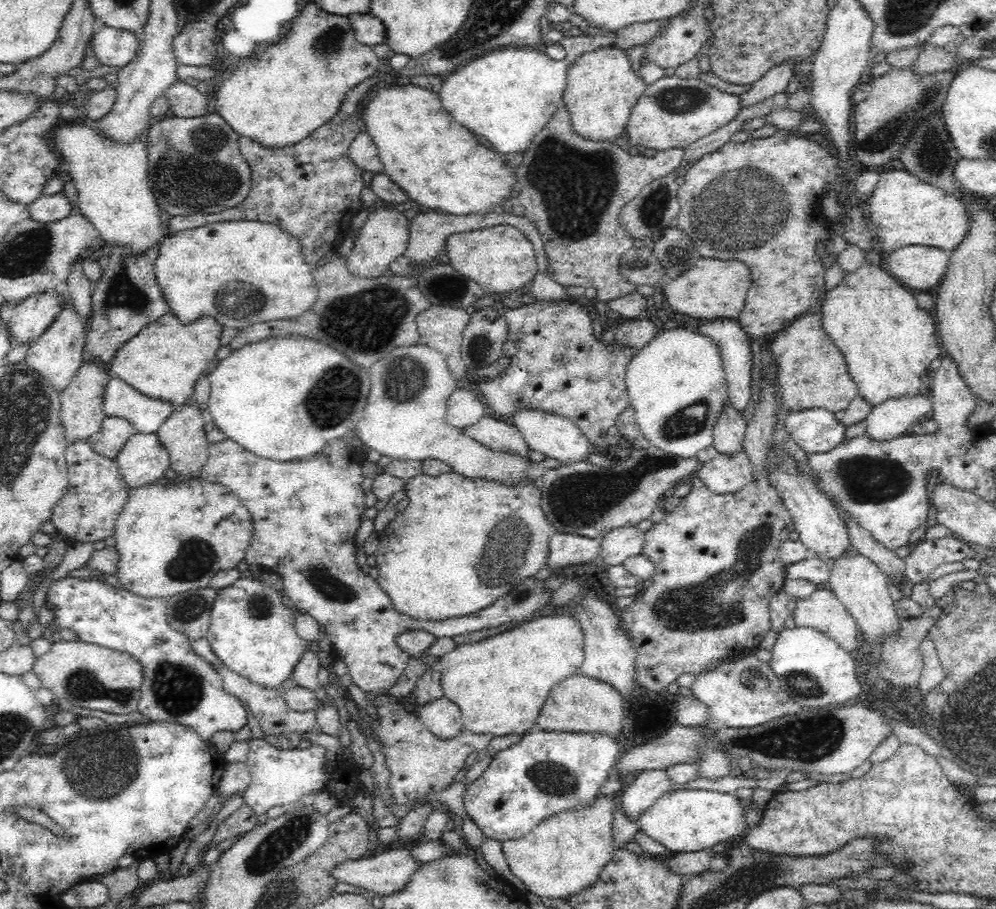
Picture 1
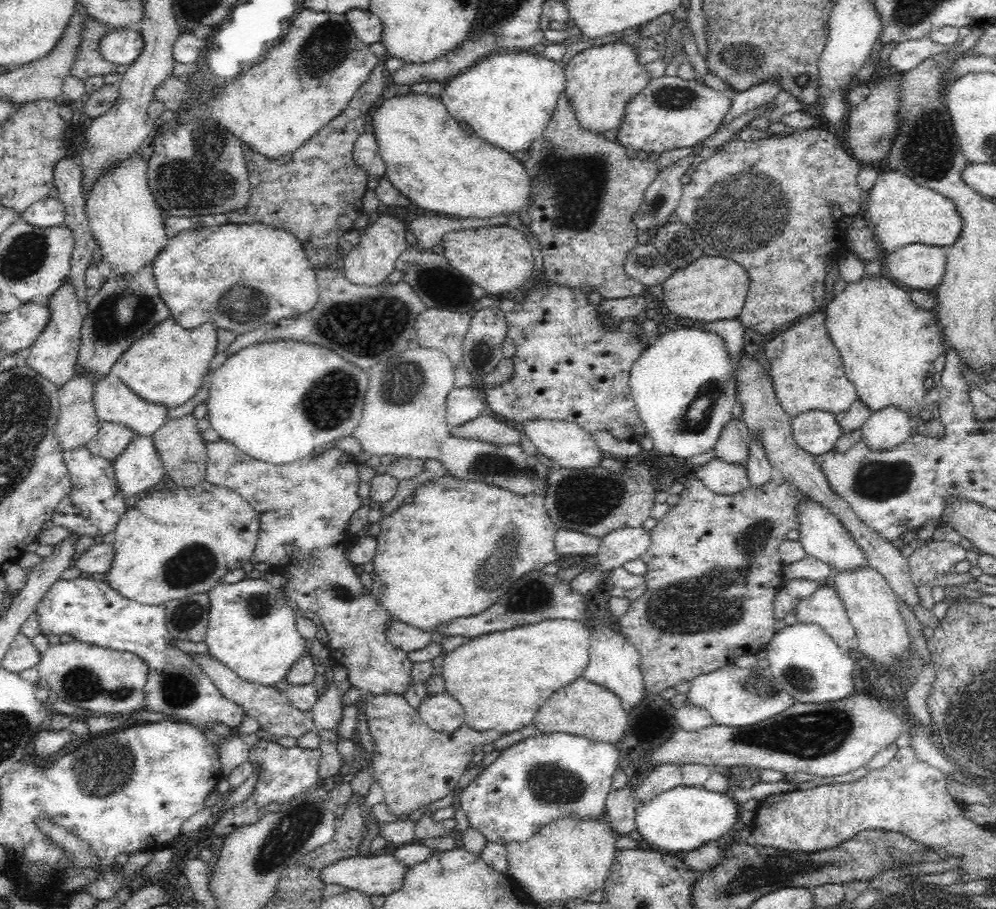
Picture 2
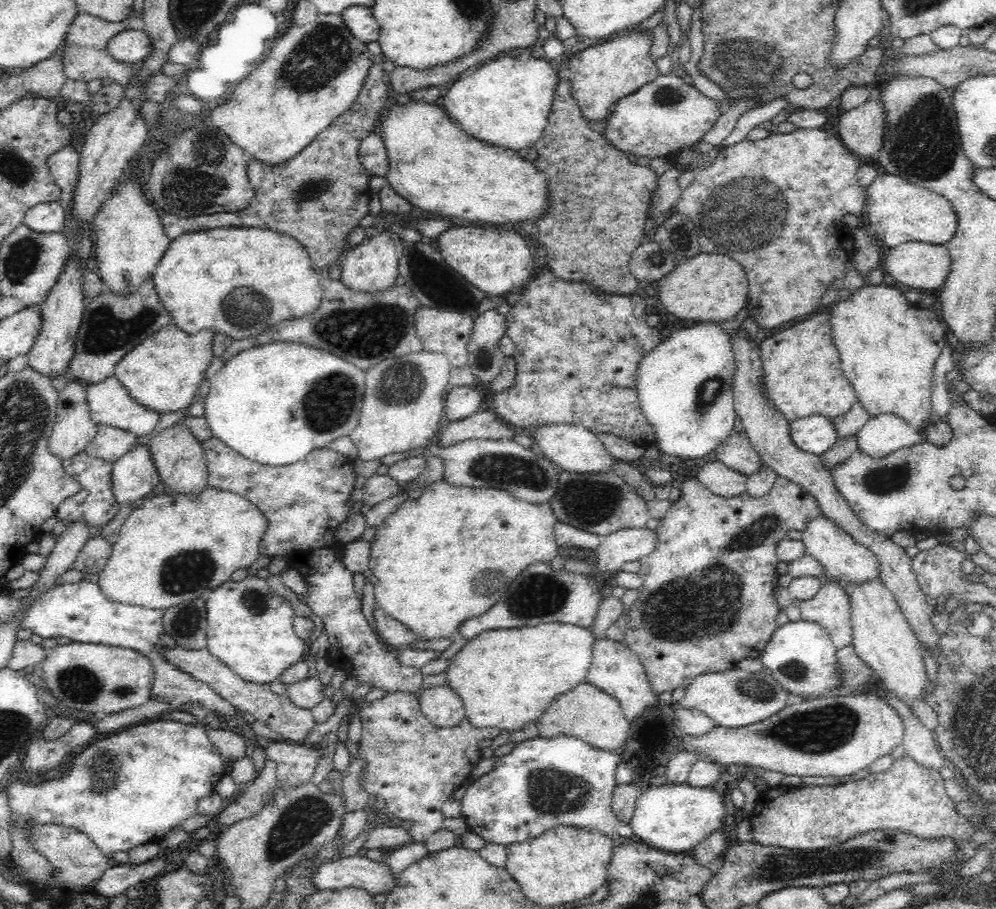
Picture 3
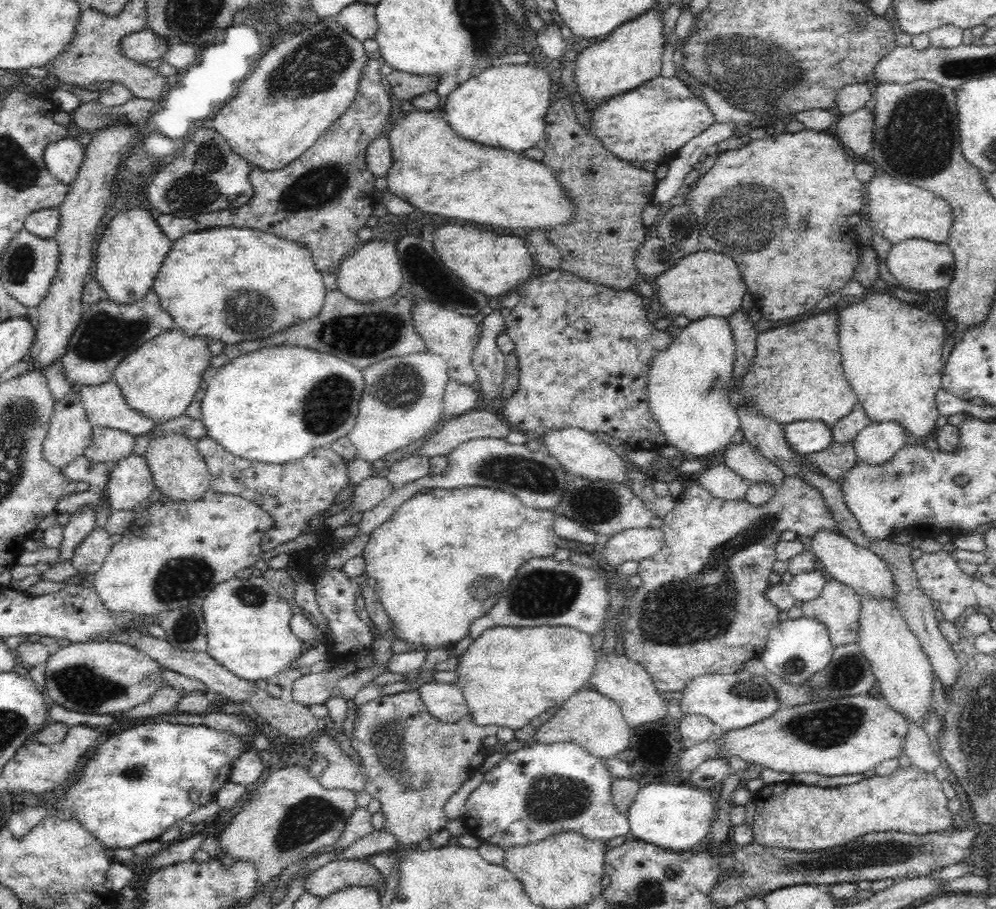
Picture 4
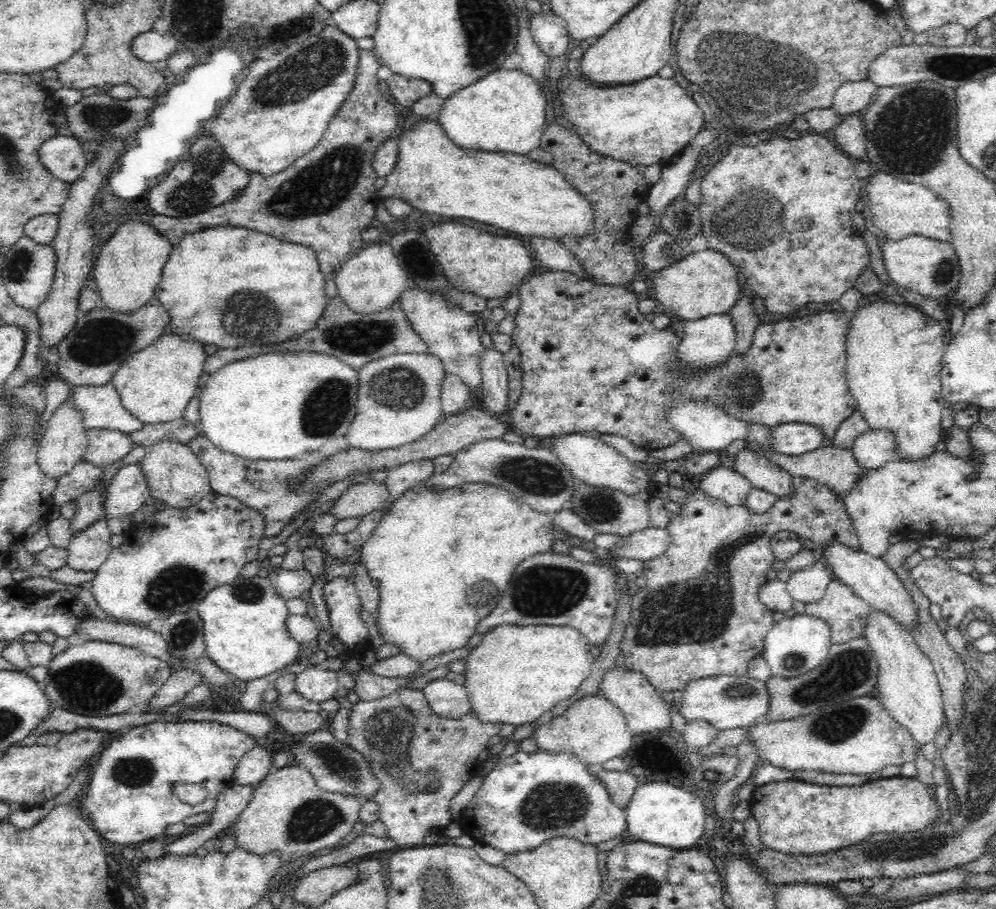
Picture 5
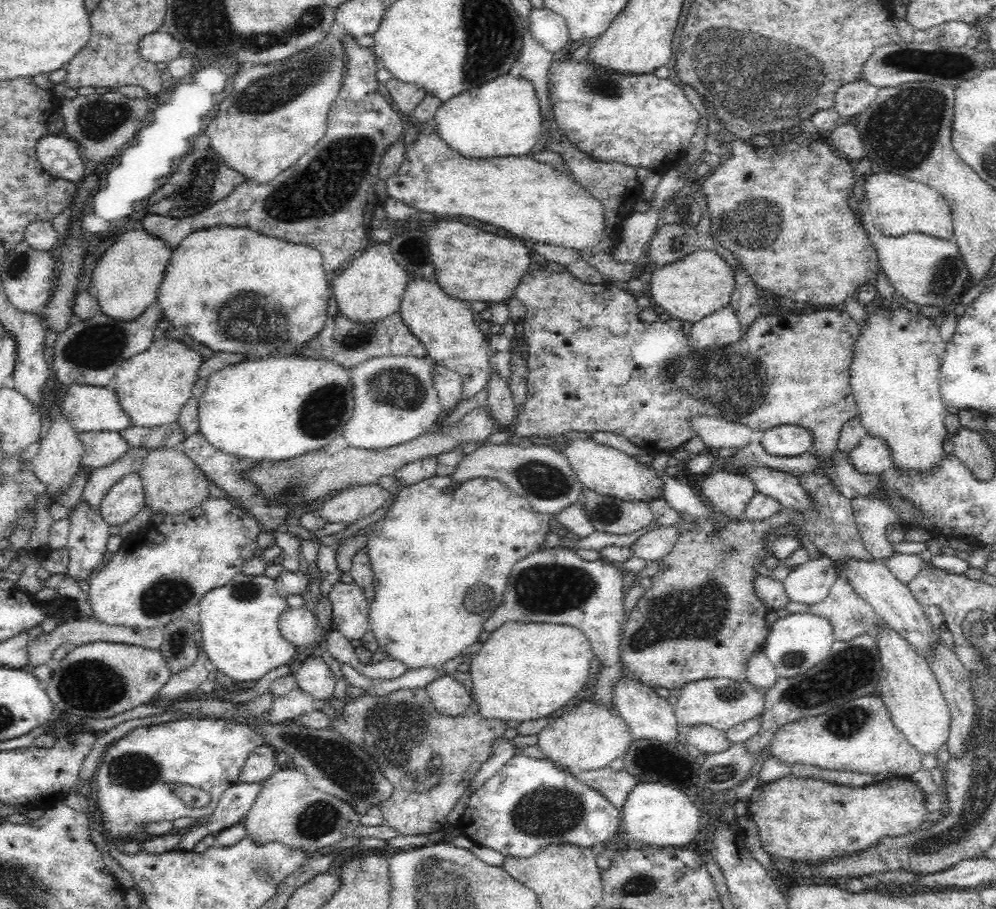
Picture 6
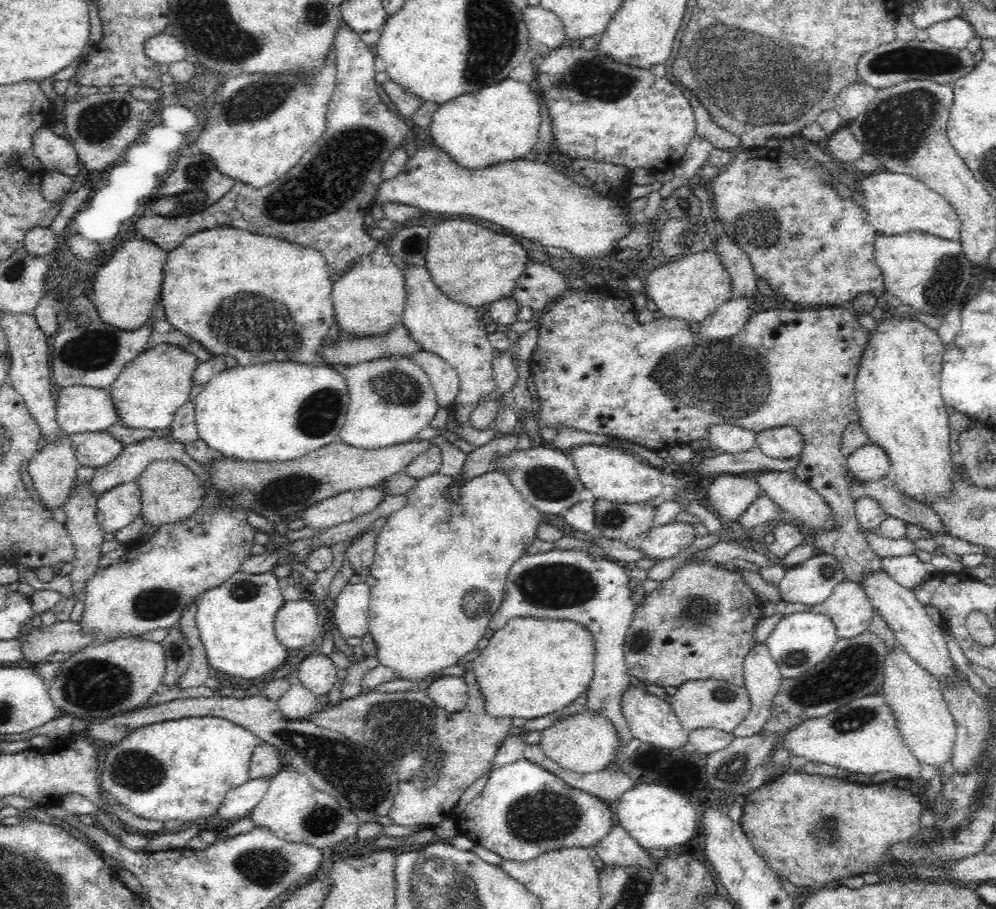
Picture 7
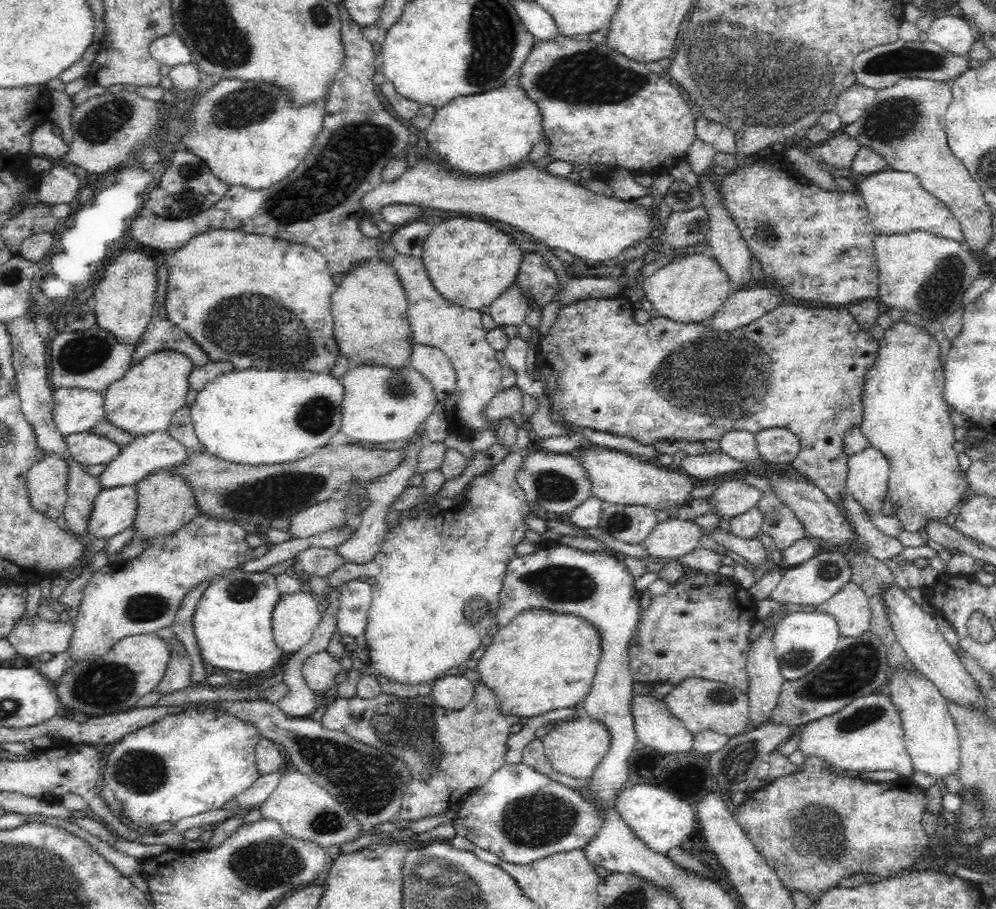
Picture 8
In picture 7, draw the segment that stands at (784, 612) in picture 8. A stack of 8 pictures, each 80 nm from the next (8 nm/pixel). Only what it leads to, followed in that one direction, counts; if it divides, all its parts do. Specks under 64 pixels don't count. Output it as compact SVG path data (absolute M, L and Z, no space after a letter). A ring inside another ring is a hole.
M764 642L754 644L754 648L746 655L743 669L750 710L744 722L734 730L734 737L753 736L764 729L783 679L777 662Z

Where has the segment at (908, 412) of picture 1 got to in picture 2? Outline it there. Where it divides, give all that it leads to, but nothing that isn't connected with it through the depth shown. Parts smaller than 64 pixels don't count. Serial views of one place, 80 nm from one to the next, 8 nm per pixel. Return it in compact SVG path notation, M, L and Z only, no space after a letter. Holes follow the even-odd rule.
M887 406L871 412L860 429L861 440L871 451L885 451L906 442L917 431L917 426L904 411Z

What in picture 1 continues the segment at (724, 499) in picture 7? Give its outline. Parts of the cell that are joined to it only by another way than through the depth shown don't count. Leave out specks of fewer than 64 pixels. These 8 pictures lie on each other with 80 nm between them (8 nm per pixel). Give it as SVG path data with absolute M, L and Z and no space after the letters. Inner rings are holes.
M744 450L728 457L728 455L717 453L711 460L697 469L696 475L707 486L708 490L716 494L734 494L743 486L752 482L752 468L750 468L750 459L746 457Z

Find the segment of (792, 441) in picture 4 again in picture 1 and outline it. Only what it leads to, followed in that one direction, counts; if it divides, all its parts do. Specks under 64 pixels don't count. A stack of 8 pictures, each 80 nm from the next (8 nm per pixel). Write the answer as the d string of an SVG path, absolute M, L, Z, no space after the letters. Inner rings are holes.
M826 409L785 414L785 429L806 455L822 454L842 443L845 426Z

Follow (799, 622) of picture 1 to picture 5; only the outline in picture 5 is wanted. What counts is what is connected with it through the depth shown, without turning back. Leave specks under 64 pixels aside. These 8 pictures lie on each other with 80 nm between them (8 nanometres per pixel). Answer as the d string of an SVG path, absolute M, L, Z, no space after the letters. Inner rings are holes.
M834 578L821 599L805 604L805 613L827 622L833 643L844 643L863 636L871 607Z

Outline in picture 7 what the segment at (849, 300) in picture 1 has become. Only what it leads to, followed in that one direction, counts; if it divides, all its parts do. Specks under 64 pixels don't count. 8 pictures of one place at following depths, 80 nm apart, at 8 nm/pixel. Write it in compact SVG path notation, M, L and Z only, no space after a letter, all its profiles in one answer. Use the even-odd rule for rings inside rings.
M892 316L884 318L876 332L866 342L865 351L859 362L856 378L856 402L859 410L859 425L868 435L870 442L880 445L890 463L886 476L898 493L920 501L926 508L931 506L938 498L950 496L956 472L953 472L952 451L950 451L950 433L948 425L948 412L941 396L940 384L942 382L942 361L945 347L940 341L938 333L928 330L917 318L908 316Z

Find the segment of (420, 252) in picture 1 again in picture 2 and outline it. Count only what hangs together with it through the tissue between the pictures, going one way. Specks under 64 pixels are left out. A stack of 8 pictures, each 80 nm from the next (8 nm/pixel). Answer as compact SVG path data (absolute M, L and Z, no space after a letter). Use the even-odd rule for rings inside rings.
M494 215L492 218L466 218L466 220L450 220L450 216L446 218L436 218L436 216L424 216L424 218L416 218L408 224L409 230L416 236L418 243L416 247L422 250L438 250L442 236L444 234L458 231L470 230L470 228L482 228L493 226L504 226L508 222L506 215Z

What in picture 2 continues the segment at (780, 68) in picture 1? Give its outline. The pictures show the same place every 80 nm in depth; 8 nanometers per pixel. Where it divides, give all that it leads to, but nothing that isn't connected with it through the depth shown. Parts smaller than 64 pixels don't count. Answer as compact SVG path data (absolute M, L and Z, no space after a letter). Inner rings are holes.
M766 81L765 83L750 87L744 92L736 92L730 102L730 110L722 118L717 130L727 127L737 116L768 104L780 92L780 83Z

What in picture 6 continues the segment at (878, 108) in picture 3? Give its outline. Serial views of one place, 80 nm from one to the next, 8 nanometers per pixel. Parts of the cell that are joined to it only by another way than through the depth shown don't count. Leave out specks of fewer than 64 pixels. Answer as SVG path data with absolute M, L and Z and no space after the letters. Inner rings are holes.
M845 121L838 125L827 134L827 139L830 141L830 146L834 146L834 150L838 150L838 154L842 154L848 161L859 161L866 155L861 134L858 133L854 121Z

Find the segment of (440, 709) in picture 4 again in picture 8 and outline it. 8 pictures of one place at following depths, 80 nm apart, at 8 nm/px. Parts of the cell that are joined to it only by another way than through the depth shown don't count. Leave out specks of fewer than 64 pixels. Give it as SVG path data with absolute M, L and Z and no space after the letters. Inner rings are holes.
M447 675L431 688L431 699L446 710L460 710L474 698L475 686L465 675Z

